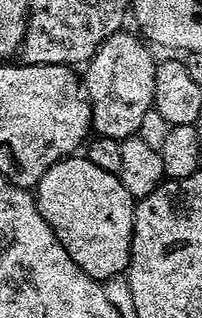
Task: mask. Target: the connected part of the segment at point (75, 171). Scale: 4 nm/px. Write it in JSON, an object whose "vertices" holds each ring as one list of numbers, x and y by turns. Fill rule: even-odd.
{"vertices":[[85,157,60,159,36,182,34,188,36,204,44,220,54,229,62,249,70,253,74,265,82,269,91,279,105,281,123,276,128,270,130,245,132,244,132,222,136,216,131,193,122,185,120,176,114,172,100,169,98,165]]}

